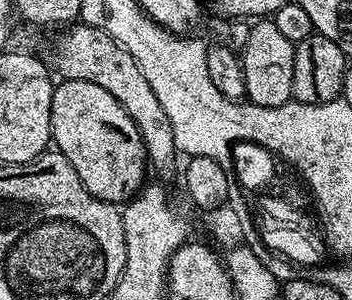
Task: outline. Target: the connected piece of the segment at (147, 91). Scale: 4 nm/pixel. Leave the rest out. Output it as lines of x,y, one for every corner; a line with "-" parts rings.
75,23
64,33
67,34
55,45
55,69
60,73
58,76
69,81
92,81
97,83
97,87
105,87
105,91
109,91
109,95
113,95
113,99
117,99
117,103
121,103
121,107
129,111
139,128
143,143
147,147
147,160
153,166
154,172
156,169
163,177
173,176
175,157
177,158
173,127
133,56
97,27

